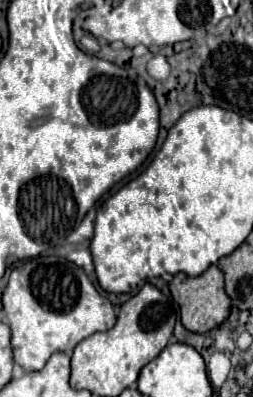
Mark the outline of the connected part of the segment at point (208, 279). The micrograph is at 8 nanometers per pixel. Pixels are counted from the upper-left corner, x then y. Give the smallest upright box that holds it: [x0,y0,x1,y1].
[169,265,229,333]

